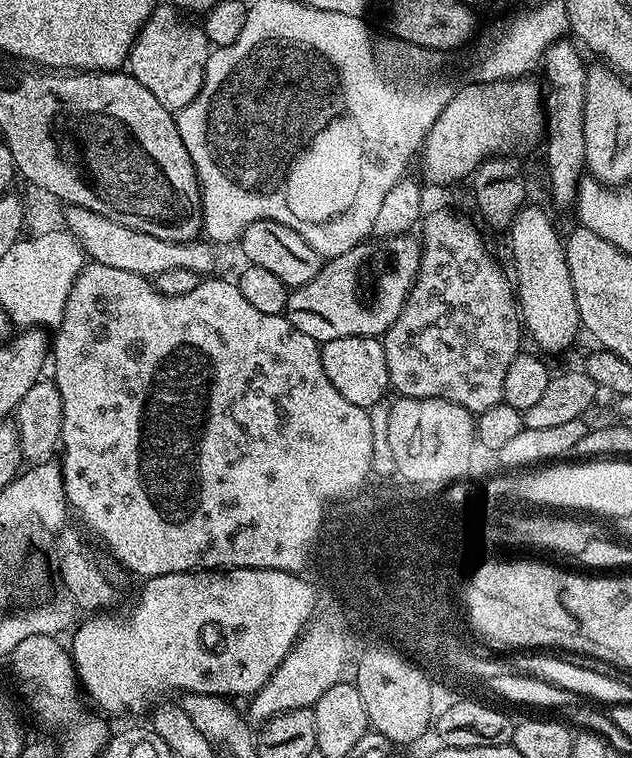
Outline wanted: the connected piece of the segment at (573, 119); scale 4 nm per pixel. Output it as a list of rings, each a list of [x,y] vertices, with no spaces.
[[[560,38],[544,51],[542,59],[542,73],[548,79],[546,95],[542,100],[546,109],[546,141],[548,140],[548,145],[544,148],[544,162],[548,166],[548,184],[552,187],[553,202],[568,206],[575,205],[576,191],[586,176],[584,99],[588,68],[579,51],[581,49],[571,39]]]

